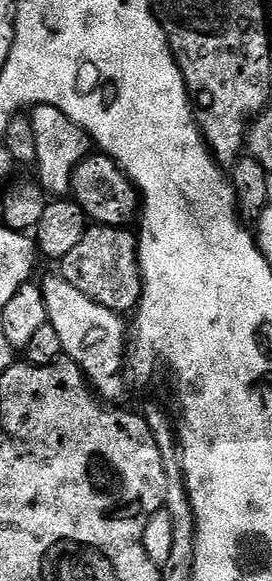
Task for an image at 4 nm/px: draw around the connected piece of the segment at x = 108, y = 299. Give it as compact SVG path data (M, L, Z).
M89 226L86 237L59 264L59 274L64 276L74 289L82 289L86 297L106 305L106 309L121 313L135 312L140 306L140 294L144 291L144 277L141 271L140 244L137 236L128 232L127 226Z

